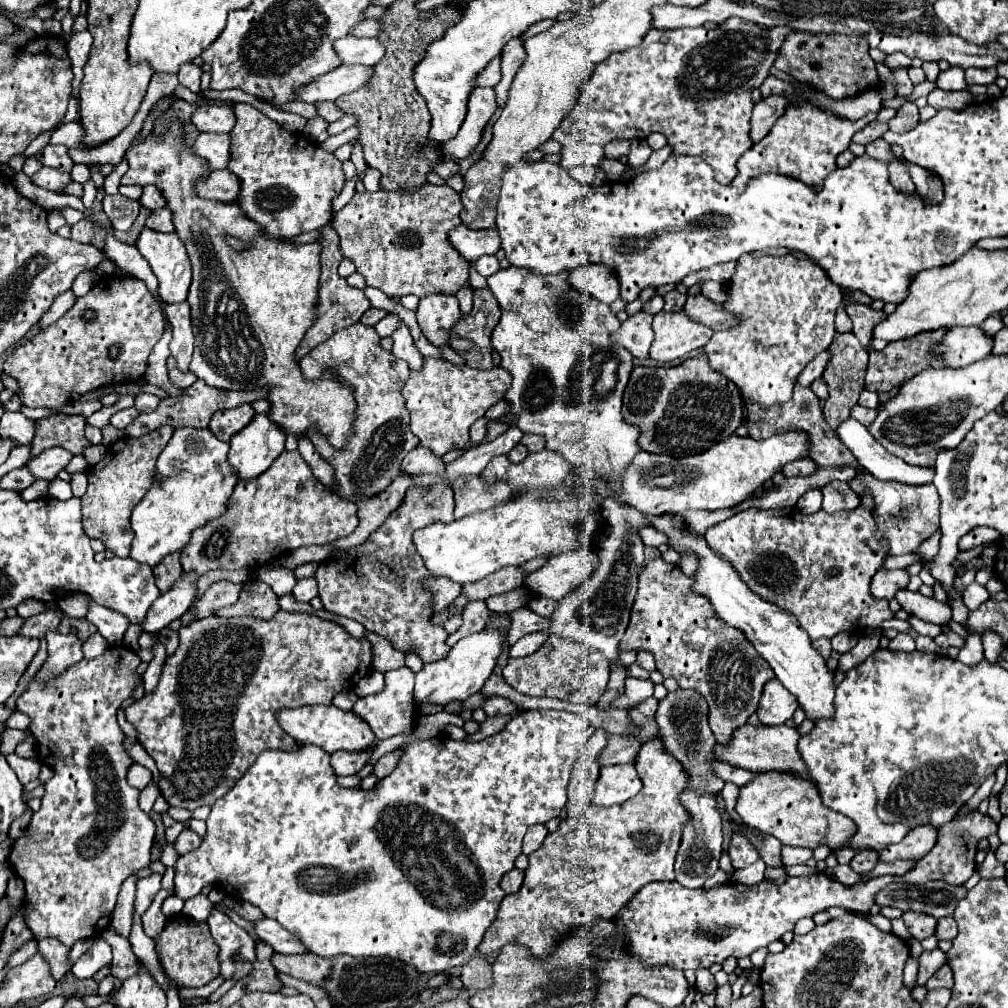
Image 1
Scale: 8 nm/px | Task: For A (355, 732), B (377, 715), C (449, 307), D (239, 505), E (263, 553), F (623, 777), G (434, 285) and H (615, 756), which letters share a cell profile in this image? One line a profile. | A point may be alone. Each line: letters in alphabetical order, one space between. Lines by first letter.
A
B
C
D E
F
G
H

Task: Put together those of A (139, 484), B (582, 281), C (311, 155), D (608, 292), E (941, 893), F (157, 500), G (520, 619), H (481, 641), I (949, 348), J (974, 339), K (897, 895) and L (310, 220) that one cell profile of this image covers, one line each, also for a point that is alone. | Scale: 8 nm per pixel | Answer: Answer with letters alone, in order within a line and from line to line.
A
B D
C L
E K
F
G
H
I J

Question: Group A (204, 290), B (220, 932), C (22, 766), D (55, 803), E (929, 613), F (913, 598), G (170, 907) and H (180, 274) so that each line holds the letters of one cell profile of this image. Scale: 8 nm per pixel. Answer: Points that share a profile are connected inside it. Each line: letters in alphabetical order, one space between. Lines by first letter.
A
B
C
D
E F
G
H

